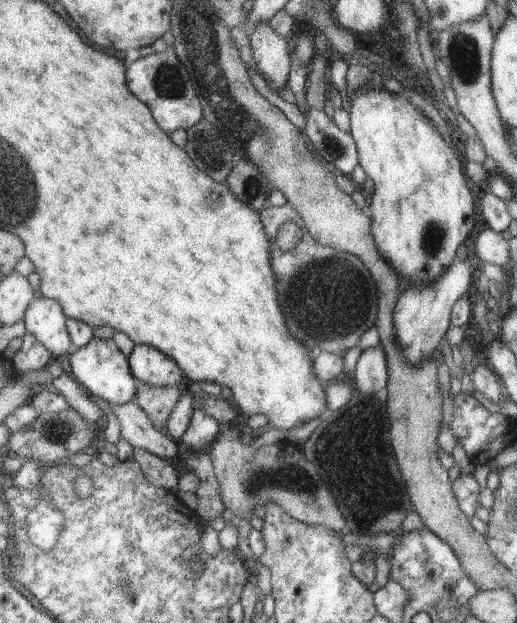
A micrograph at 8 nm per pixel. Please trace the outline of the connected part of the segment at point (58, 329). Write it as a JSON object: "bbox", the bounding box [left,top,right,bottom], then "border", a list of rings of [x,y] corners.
{"bbox":[21,296,73,360],"border":[[[43,296],[32,298],[21,319],[26,333],[33,335],[58,360],[64,360],[73,349],[65,320],[59,304]]]}

